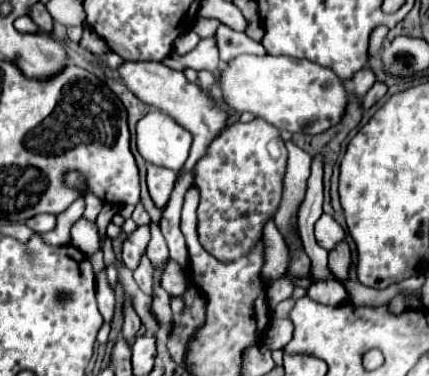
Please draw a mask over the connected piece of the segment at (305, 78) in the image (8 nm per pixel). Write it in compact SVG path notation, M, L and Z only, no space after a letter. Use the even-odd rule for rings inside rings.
M240 55L222 69L220 89L230 109L240 113L250 111L290 133L324 133L342 121L348 107L344 81L334 75L334 71L308 59L294 57Z

